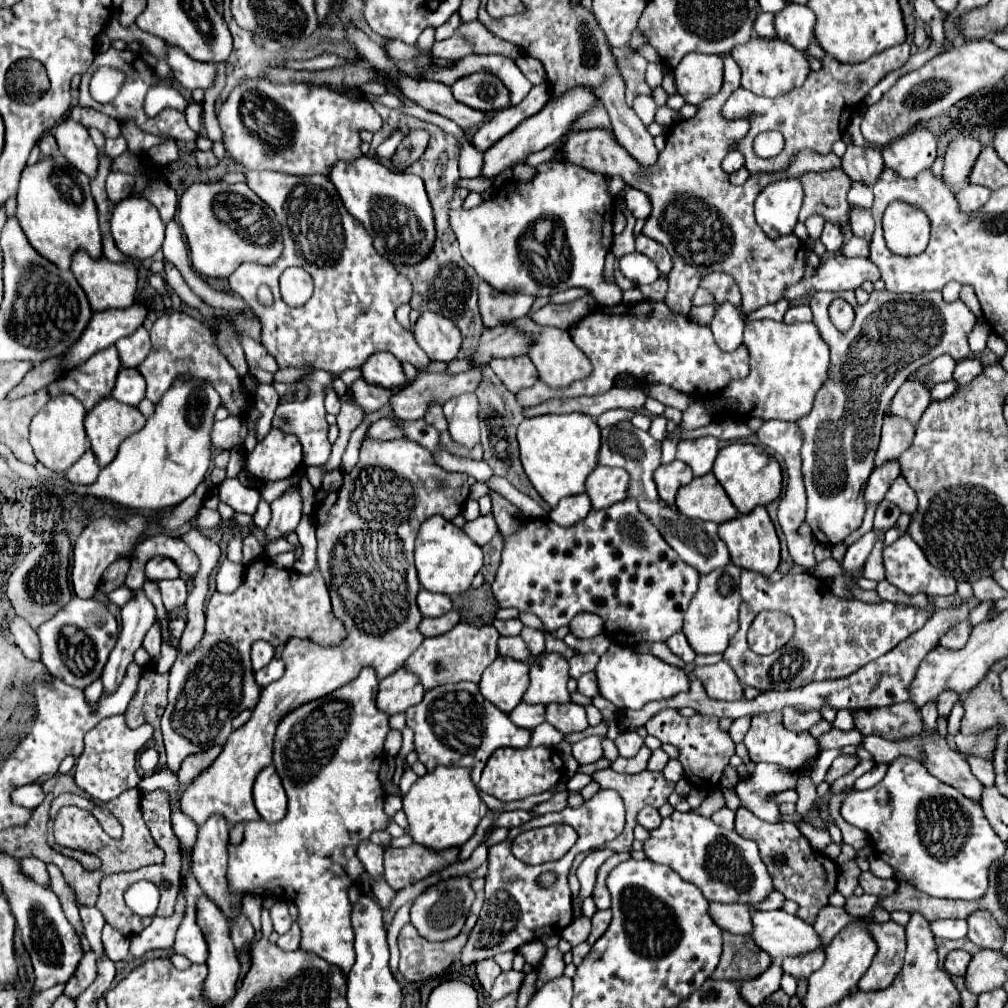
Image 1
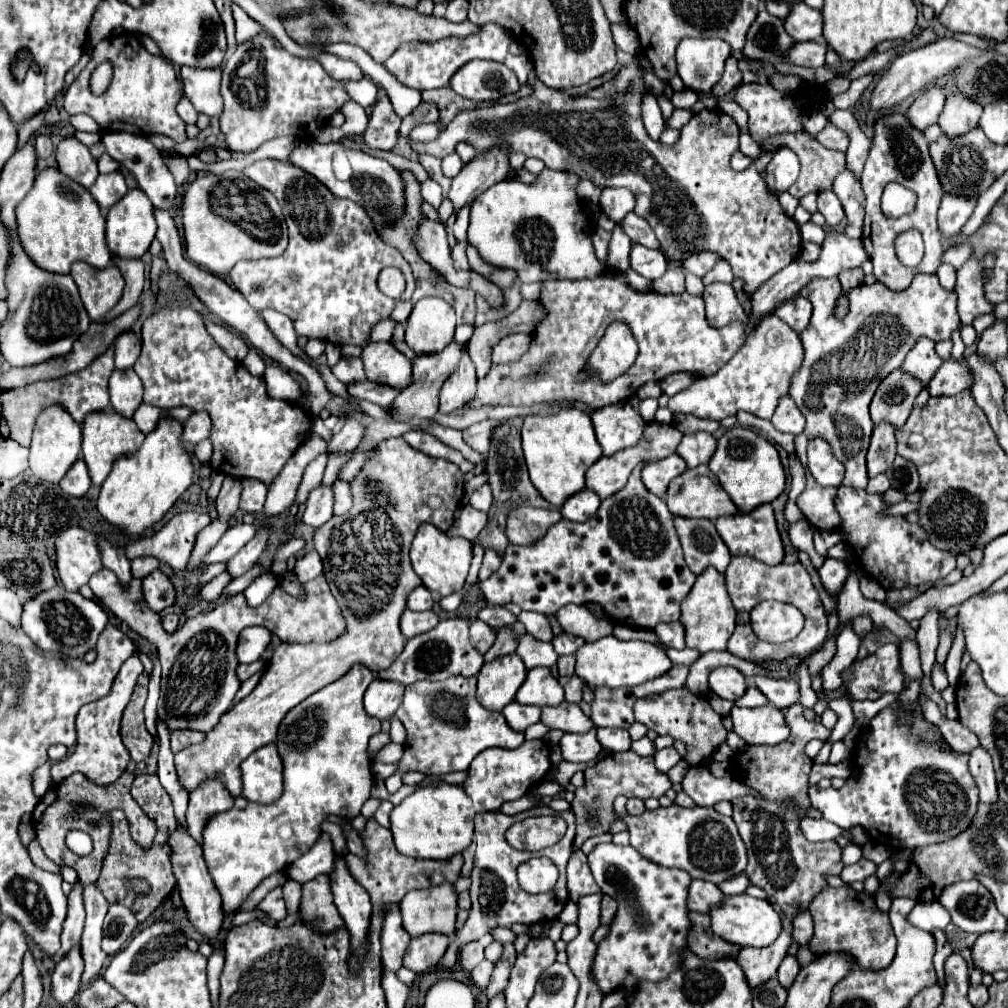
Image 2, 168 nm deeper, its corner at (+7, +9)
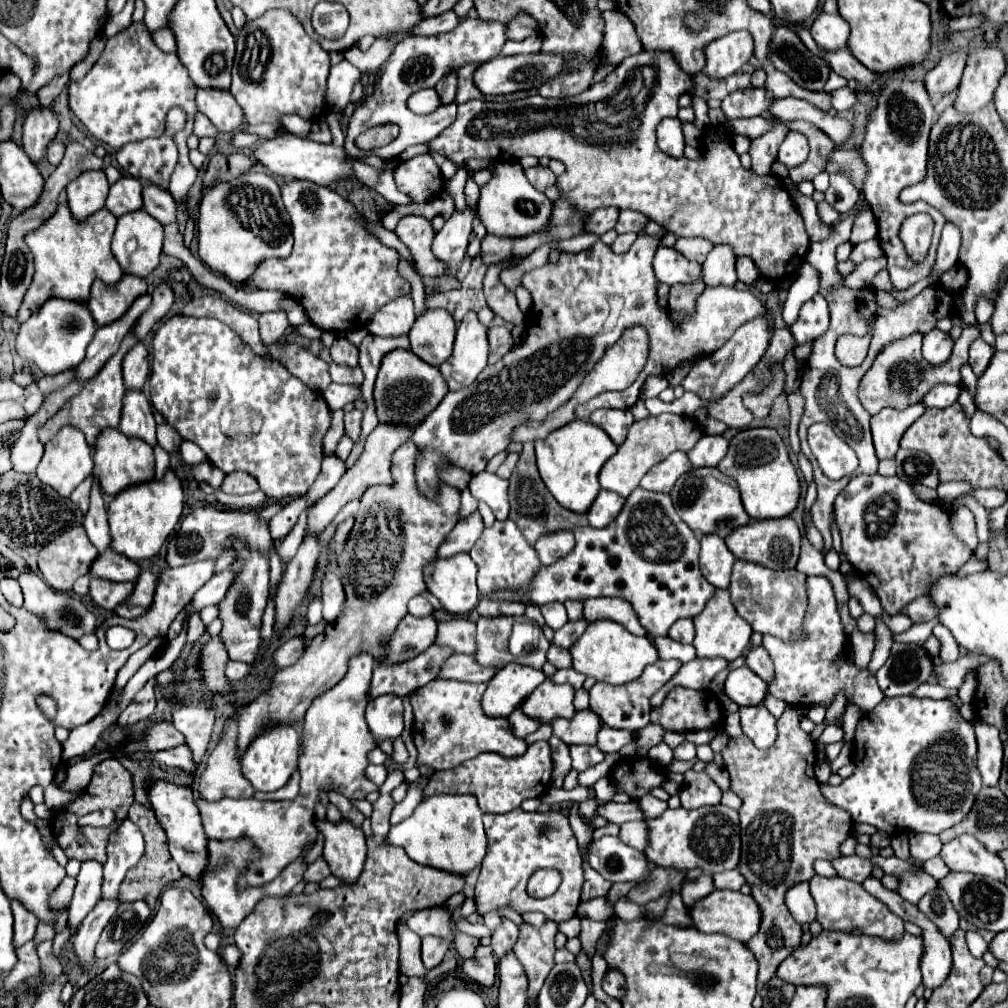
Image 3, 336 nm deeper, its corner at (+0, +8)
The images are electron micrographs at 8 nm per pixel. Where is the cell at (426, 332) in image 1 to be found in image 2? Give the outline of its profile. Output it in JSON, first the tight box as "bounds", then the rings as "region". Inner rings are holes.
{"bounds":[405,298,455,356],"region":[[[421,298],[413,306],[413,312],[411,312],[409,320],[407,320],[405,342],[409,344],[409,348],[417,356],[421,356],[421,354],[437,354],[447,344],[453,342],[453,332],[455,332],[455,310],[441,298]]]}

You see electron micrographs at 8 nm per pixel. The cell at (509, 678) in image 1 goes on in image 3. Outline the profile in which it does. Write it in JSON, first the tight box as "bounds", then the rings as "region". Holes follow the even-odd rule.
{"bounds":[482,663,546,717],"region":[[[508,663],[490,681],[482,697],[482,709],[490,717],[508,717],[546,679],[534,667]]]}

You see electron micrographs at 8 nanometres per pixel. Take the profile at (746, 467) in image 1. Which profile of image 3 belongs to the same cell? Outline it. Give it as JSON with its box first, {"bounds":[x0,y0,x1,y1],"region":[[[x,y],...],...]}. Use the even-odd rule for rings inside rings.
{"bounds":[718,427,800,519],"region":[[[768,427],[742,429],[738,435],[732,437],[730,449],[726,457],[718,463],[718,469],[724,475],[736,479],[744,509],[752,519],[786,517],[798,505],[800,481],[794,465],[790,463],[786,445],[782,443],[780,435],[774,429]]]}

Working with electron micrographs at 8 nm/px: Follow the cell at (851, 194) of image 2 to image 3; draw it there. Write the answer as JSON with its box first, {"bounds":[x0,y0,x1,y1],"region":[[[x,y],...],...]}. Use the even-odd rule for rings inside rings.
{"bounds":[826,149,868,191],"region":[[[836,149],[830,155],[826,171],[828,173],[848,171],[848,175],[852,175],[852,183],[856,183],[858,191],[862,191],[864,179],[868,177],[868,165],[864,163],[862,155],[856,149]]]}

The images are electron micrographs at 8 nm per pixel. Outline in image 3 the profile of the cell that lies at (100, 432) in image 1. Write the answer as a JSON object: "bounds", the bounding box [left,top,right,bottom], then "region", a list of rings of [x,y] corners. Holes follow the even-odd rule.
{"bounds":[94,427,154,495],"region":[[[106,427],[98,437],[94,445],[94,473],[96,479],[100,479],[100,489],[108,495],[116,495],[122,489],[148,481],[154,477],[154,451],[148,443],[142,443],[142,439],[126,437],[120,429]]]}

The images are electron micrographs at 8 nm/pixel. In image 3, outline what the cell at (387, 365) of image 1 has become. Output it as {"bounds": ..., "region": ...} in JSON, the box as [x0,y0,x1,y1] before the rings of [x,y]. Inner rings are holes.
{"bounds":[374,349,448,423],"region":[[[394,349],[384,355],[378,377],[376,377],[374,399],[376,399],[378,419],[386,421],[386,423],[422,421],[430,411],[434,411],[438,407],[438,403],[444,399],[446,393],[448,393],[448,387],[436,367],[424,363],[412,351]]]}

